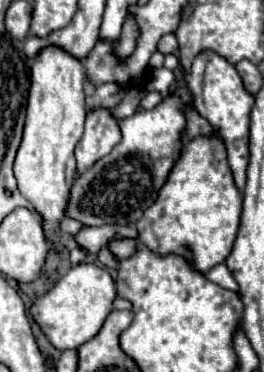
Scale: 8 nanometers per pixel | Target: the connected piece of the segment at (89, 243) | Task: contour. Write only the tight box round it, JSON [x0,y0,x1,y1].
[75,226,139,254]

